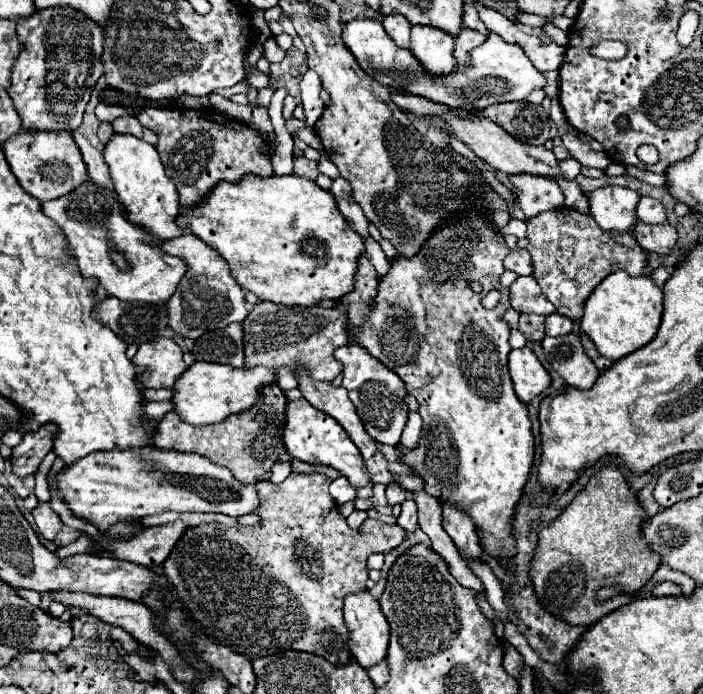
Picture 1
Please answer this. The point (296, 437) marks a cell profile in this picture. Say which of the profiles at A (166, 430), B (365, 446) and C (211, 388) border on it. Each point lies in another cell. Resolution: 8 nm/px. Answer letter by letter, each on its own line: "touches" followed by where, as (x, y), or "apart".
A: touches (285, 440)
B: touches (337, 424)
C: apart

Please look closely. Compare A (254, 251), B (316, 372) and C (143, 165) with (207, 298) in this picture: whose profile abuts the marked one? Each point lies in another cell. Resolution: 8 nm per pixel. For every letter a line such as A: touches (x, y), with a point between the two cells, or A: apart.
A: touches (220, 255)
B: touches (247, 315)
C: touches (161, 237)

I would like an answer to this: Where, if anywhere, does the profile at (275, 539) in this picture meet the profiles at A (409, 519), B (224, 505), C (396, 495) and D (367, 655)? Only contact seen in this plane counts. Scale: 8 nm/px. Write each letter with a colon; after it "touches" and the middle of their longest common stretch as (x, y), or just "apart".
A: touches (401, 527)
B: touches (257, 497)
C: apart
D: touches (345, 623)

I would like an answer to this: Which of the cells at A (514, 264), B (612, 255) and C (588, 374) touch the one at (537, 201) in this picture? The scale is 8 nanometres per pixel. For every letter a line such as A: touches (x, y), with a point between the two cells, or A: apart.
A: apart
B: touches (545, 211)
C: apart

